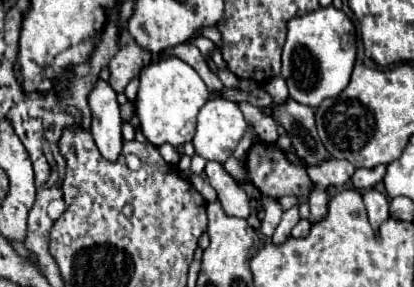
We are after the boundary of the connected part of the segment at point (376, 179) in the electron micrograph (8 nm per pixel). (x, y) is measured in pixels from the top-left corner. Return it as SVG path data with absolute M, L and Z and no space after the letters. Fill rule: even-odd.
M383 164L375 166L375 168L359 168L353 174L351 182L357 190L371 190L375 184L379 184L383 180L383 176L385 176L385 166Z

